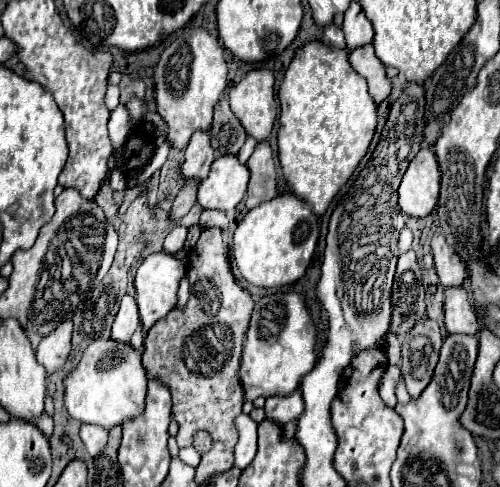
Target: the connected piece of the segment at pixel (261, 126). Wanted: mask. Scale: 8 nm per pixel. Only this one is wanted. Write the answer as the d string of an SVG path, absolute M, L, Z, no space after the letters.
M268 68L250 70L230 90L228 100L248 136L258 142L270 136L278 106L274 100L274 74Z

